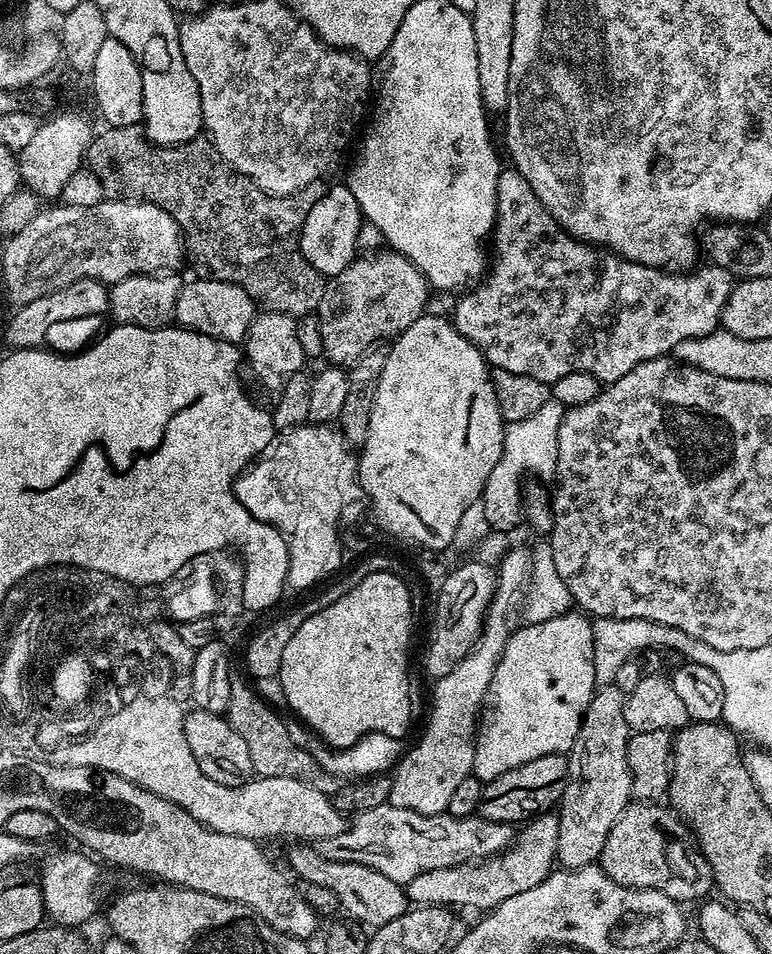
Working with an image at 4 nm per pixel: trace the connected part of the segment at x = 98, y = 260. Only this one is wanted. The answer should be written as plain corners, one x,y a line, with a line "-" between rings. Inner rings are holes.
105,198
98,206
86,206
85,208
65,208
63,206
48,206
41,210
34,222
26,226
26,230
18,230
18,234
7,237
4,248
4,288
8,291
8,300
12,306
19,306
26,302
34,302
34,298
42,298
59,288
70,286
76,280
99,280
105,286
111,286
118,283
122,278
127,276
142,276
145,274
156,274
161,270
172,270
176,263
183,257
186,252
185,245
182,243
182,233
180,225
176,219
164,208
159,208
156,204
141,202
138,200
113,200

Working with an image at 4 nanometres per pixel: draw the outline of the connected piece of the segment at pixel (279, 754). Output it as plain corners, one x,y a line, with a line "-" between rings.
240,678
233,679
230,686
229,702
226,709
226,719
238,734
242,734
242,742
246,742
246,750
250,750
250,762
256,776
270,778
298,778
326,795
333,797
341,788
341,781
328,773
304,750
298,750
286,734
286,723
279,720
262,701
256,697
251,683
243,684

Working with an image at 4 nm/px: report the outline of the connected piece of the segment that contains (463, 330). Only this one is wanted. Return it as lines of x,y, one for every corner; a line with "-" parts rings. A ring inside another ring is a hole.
504,170
501,171
496,186
496,223
493,224
490,233
490,267
479,283
469,287
461,295
465,296
457,302
456,309
450,312
450,319
455,324
458,334
462,334
462,338
472,343
492,368
510,370
510,374
526,374
530,378
538,378
538,382
549,386
555,386
559,380
566,379
572,371
585,372
586,375
593,376
596,380
604,380
600,382
609,385
622,378
622,374
630,374
630,370
634,370
634,366
642,362
675,353
676,347
684,340
693,340
717,331
720,311
726,306
726,298
730,298
734,277
725,268
707,267
697,267
695,270
677,274
672,270
651,268
633,260
622,260
607,250
601,250
597,245
585,244
583,240
576,239
557,224
556,219
546,210
546,206
542,206
538,194
530,190
530,182
526,182
526,178
522,178
520,172

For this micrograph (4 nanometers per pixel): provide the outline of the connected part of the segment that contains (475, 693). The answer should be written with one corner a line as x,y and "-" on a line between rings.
511,548
499,560
496,573
496,592
488,603
488,613
484,616
484,625
478,642
446,674
435,681
432,688
432,709
428,712
428,725
420,736
420,741
410,747
397,760
391,769
392,785
387,803
402,810
414,810
418,814
438,816
447,813
450,797
462,778
472,775
474,750
476,749
476,729
478,717
488,692
488,683
492,681
492,671
502,658
502,650
508,637
512,635
513,625
508,625
508,607
521,605
528,588
532,557
524,548

